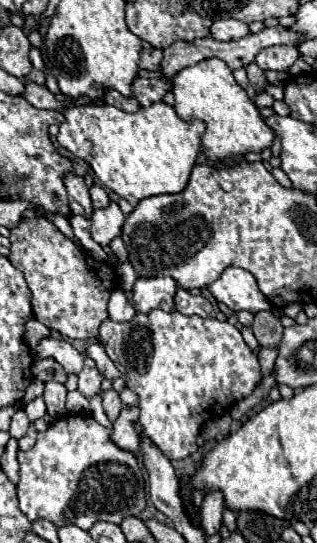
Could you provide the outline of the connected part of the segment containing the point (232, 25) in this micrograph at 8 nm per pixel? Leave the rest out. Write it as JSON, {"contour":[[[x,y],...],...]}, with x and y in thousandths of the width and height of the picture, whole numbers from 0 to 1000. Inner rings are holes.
{"contour":[[[697,35],[666,46],[666,68],[685,76],[735,76],[785,64],[785,46],[748,35]]]}

